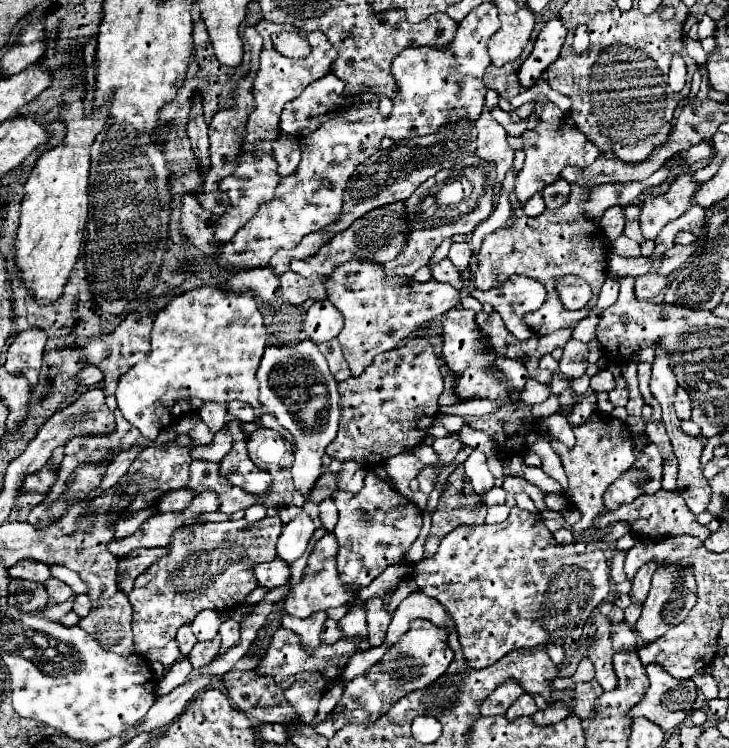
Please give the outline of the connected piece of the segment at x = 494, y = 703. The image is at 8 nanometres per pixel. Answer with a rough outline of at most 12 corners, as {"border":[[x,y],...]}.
{"border":[[506,679],[480,707],[486,715],[504,715],[524,693],[514,679]]}

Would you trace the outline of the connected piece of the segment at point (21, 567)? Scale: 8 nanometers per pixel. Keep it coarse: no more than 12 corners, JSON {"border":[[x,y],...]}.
{"border":[[40,561],[12,565],[10,577],[44,583],[50,569]]}

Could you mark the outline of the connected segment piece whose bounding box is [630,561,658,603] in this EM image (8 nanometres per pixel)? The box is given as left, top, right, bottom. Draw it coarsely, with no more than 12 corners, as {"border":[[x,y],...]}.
{"border":[[656,561],[638,569],[630,591],[634,603],[644,603]]}

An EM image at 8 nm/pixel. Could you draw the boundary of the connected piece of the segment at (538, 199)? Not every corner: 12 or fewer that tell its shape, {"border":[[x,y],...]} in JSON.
{"border":[[541,192],[532,195],[524,203],[524,213],[536,217],[544,212],[546,205]]}

